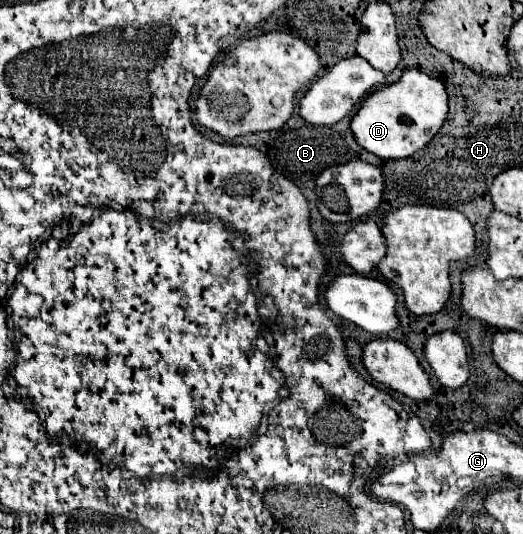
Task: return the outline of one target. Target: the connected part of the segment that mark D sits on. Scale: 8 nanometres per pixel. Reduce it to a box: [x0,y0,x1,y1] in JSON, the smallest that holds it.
[350,70,448,160]

